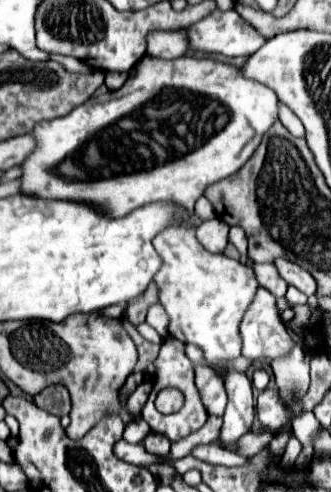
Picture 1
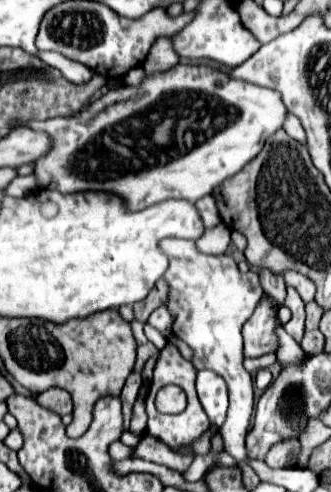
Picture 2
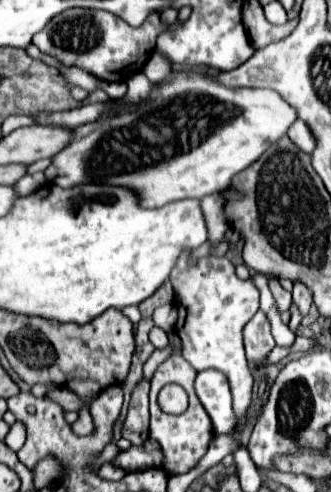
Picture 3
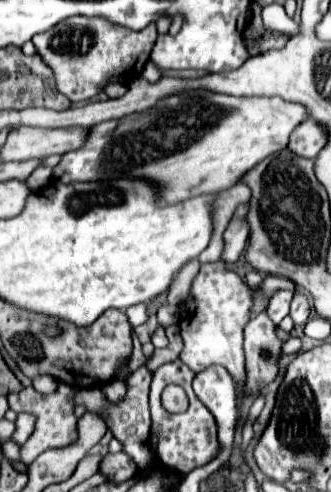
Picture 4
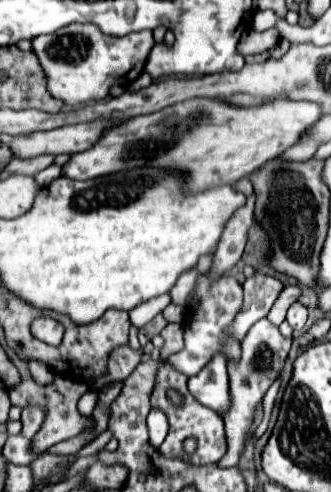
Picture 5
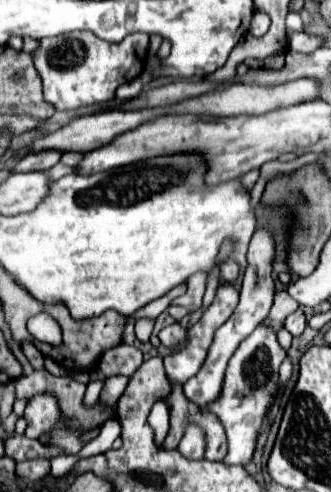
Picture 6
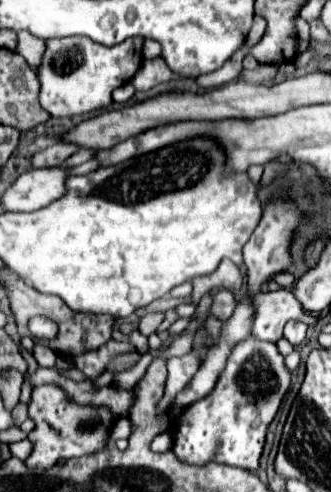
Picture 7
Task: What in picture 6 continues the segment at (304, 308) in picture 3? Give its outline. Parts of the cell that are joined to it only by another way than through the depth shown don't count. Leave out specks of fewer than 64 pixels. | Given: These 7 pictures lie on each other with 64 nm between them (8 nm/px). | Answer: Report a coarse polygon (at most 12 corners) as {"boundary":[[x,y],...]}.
{"boundary":[[302,310],[286,318],[286,328],[294,338],[300,338],[306,328]]}

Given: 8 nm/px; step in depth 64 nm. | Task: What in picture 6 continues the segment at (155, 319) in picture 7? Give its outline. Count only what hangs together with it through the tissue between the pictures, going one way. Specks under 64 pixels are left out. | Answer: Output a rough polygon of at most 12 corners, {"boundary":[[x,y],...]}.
{"boundary":[[154,318],[136,322],[138,340],[148,342],[154,328]]}

